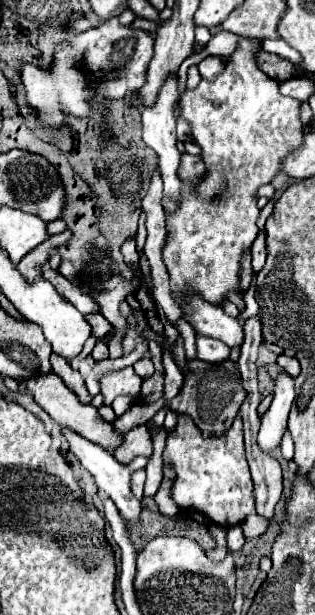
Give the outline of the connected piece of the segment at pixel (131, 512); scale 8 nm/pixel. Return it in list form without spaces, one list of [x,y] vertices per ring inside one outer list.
[[[64,430],[64,436],[66,436],[66,440],[70,442],[70,450],[74,452],[74,456],[76,456],[76,458],[82,462],[82,466],[84,466],[84,468],[86,468],[86,470],[96,478],[98,488],[100,488],[108,498],[114,500],[114,504],[118,506],[122,518],[124,518],[128,524],[138,526],[138,524],[140,524],[142,506],[141,504],[138,504],[138,498],[136,498],[136,496],[132,494],[132,490],[130,490],[130,478],[132,478],[132,472],[134,472],[134,470],[145,468],[148,458],[138,456],[131,461],[130,464],[120,464],[120,462],[118,462],[112,454],[108,454],[104,448],[100,448],[98,444],[88,442],[86,438],[74,434],[72,430]]]

